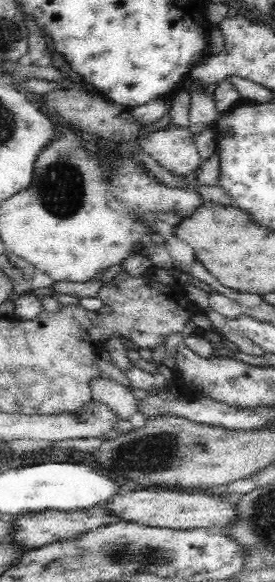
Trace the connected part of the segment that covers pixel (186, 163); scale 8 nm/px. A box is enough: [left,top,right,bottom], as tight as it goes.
[139,124,202,175]

